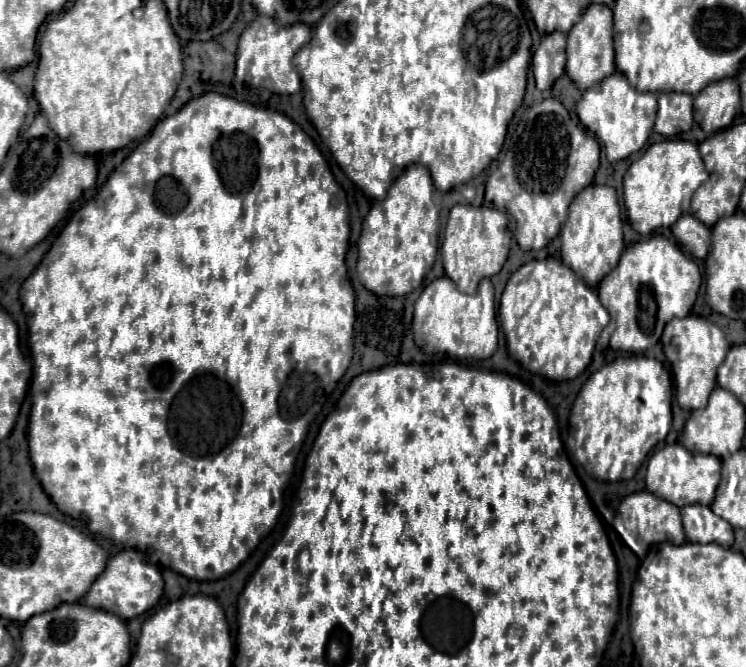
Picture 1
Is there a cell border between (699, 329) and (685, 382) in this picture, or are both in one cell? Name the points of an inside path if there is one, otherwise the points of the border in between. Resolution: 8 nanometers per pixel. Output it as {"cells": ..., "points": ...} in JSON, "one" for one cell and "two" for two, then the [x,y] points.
{"cells":"one","points":[[705,343],[702,365],[686,374]]}

